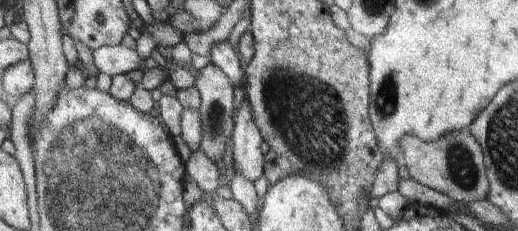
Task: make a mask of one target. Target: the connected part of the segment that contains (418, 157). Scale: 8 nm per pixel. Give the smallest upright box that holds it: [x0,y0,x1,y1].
[401,129,488,204]

